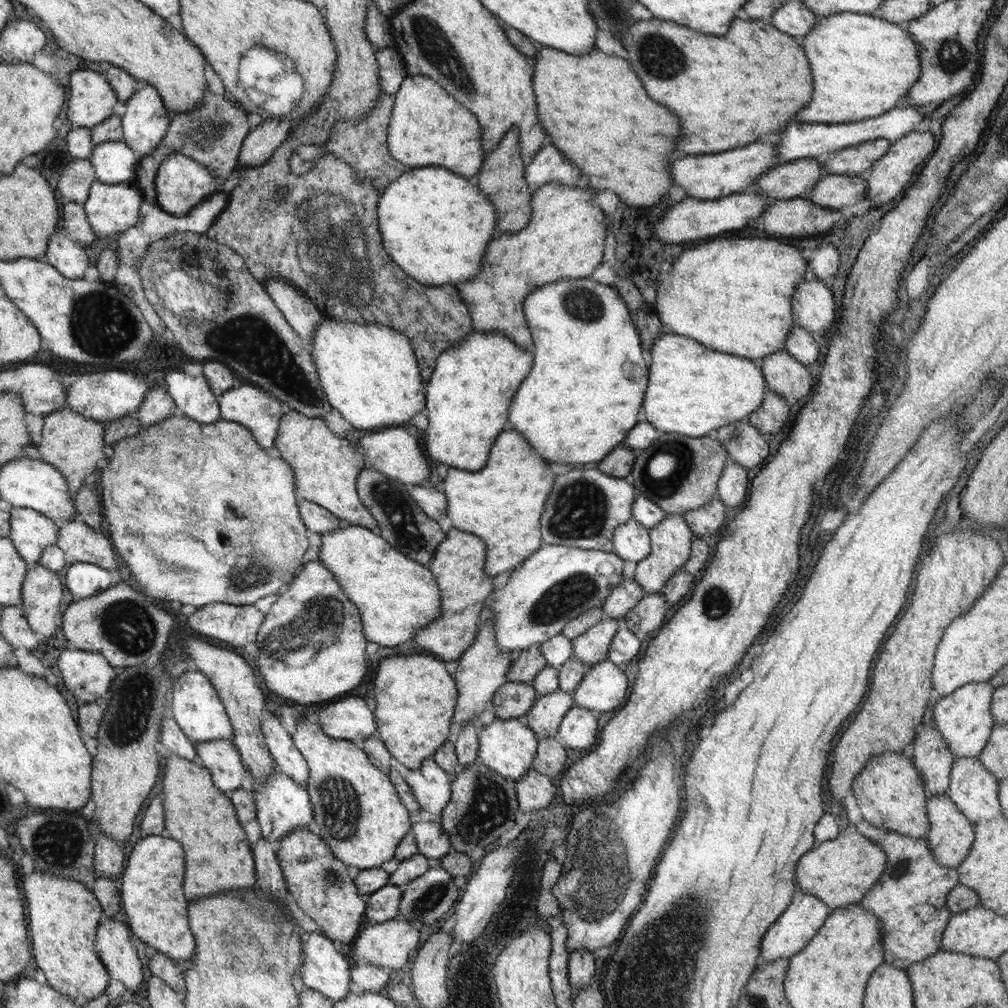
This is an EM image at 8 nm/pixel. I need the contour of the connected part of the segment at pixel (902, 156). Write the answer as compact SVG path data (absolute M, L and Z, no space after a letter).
M930 131L926 132L909 132L900 140L892 142L888 152L880 160L874 163L874 166L865 173L867 180L866 199L871 200L874 205L872 208L882 206L886 202L893 200L908 186L910 178L918 172L918 168L930 158L934 152L934 136Z

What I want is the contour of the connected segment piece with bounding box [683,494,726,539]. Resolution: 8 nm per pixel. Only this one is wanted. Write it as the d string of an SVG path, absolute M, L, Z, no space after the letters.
M715 494L715 498L706 506L689 510L683 517L694 535L707 539L709 535L716 535L720 526L726 522L726 505Z

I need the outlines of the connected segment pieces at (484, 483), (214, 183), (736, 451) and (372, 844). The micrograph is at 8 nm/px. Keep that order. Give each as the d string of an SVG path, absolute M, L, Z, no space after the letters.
M502 432L489 459L480 472L464 472L449 467L444 482L439 486L447 498L447 516L454 528L479 536L487 546L484 572L495 577L520 567L542 545L540 516L544 502L552 490L554 472L544 462L520 432Z
M170 153L161 163L157 170L155 183L155 204L161 209L165 209L174 216L186 216L197 204L200 204L214 193L223 192L230 194L231 190L240 183L249 168L238 165L226 178L217 176L213 169L206 168L196 160L186 157L181 153Z
M746 420L717 428L714 438L726 449L730 460L750 469L768 460L768 438Z
M310 714L306 715L305 721L297 724L291 737L294 746L302 753L309 766L309 777L305 787L312 803L312 830L321 836L326 844L329 844L334 857L356 868L362 868L356 879L358 888L363 894L375 893L389 884L389 874L380 866L396 856L398 844L411 830L411 814L402 804L388 772L376 768L368 753L359 745L349 740L331 737L324 731L318 720L315 720Z

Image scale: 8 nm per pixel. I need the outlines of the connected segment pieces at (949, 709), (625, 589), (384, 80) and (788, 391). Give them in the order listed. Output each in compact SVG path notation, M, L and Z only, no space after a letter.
M972 682L964 684L948 696L942 697L934 704L935 727L946 741L950 752L955 758L979 756L990 738L993 726L993 716L990 714L992 693L995 687L988 682Z
M623 577L622 584L612 589L602 611L606 618L622 618L646 595L642 587L632 578Z
M392 47L378 48L375 57L379 66L379 85L382 93L394 95L408 76L399 51Z
M785 350L765 356L760 368L768 388L786 400L800 400L812 390L809 367L796 361L796 358Z

